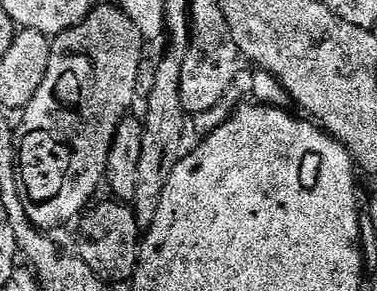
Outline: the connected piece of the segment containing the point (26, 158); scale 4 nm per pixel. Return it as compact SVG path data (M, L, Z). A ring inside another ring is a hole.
M125 30L110 31L107 35L98 31L91 33L90 39L98 50L94 64L90 64L86 55L70 55L63 63L51 62L46 80L21 116L22 131L26 136L23 139L21 136L16 151L16 179L19 184L22 182L22 195L26 198L25 218L39 229L58 227L69 219L77 220L95 198L94 190L107 174L111 140L119 130L122 114L130 107L130 98L138 83L136 35L133 30ZM62 74L74 74L82 86L83 97L90 102L90 107L84 108L82 116L74 123L78 143L58 143L62 139L62 123L58 120L58 99L54 90Z

